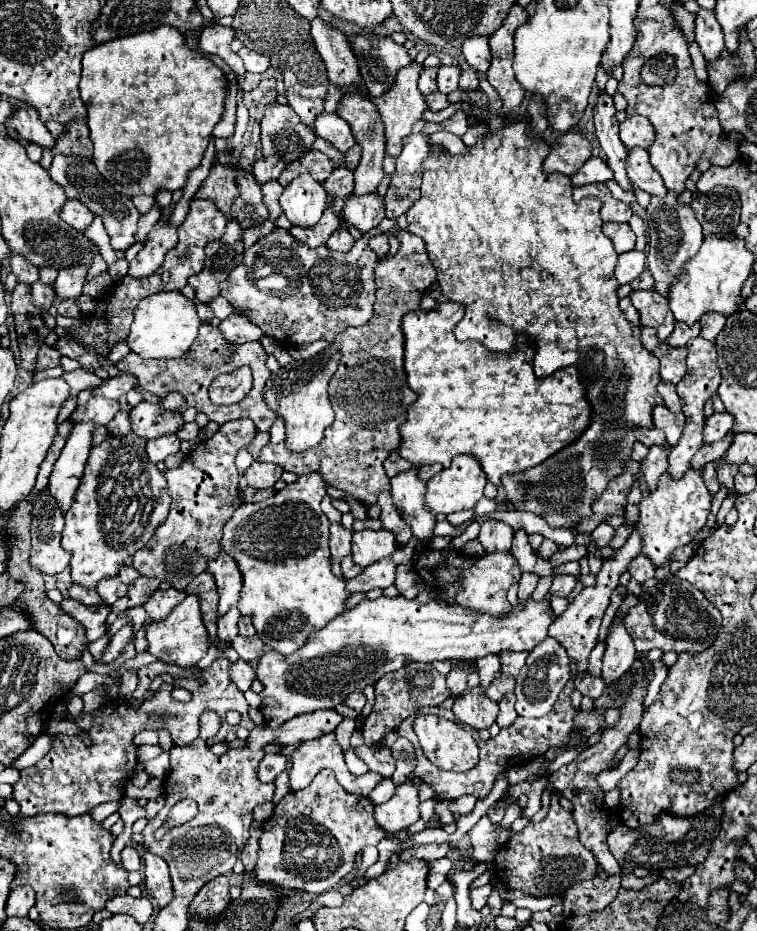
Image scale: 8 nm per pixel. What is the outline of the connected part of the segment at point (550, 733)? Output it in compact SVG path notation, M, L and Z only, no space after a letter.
M573 679L567 683L567 689L561 691L557 703L553 705L553 711L541 719L525 719L525 717L517 717L509 727L501 729L495 737L487 739L487 741L479 741L479 749L481 749L481 759L479 763L465 771L465 773L453 773L453 771L443 771L439 767L435 767L427 757L419 757L417 767L413 771L413 775L417 779L423 779L425 783L431 785L431 789L435 791L435 797L441 801L453 801L459 799L461 795L473 795L475 799L485 799L495 781L499 779L499 775L503 775L505 771L509 771L511 767L515 767L517 763L523 763L531 757L539 757L545 755L551 747L561 747L567 745L573 733L573 719L577 715L577 707L571 705L571 693L575 691Z

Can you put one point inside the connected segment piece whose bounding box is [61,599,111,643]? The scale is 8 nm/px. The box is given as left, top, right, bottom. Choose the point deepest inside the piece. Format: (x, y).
(93, 617)

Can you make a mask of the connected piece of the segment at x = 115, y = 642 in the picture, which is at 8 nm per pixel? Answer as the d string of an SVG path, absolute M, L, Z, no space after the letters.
M127 623L125 627L121 627L117 633L115 633L115 637L109 641L109 645L107 645L107 649L105 649L105 655L103 655L103 659L101 659L101 663L111 663L111 661L115 661L117 657L119 657L119 653L121 653L121 649L129 643L129 639L131 639L131 627L133 627L133 623Z

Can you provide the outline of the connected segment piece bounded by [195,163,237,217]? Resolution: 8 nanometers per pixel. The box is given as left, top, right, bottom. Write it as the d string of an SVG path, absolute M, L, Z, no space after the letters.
M219 163L211 165L211 173L201 183L199 191L195 193L195 199L213 201L217 205L217 209L227 217L229 215L229 205L233 203L233 197L237 197L235 173L229 171L229 167L221 167Z

